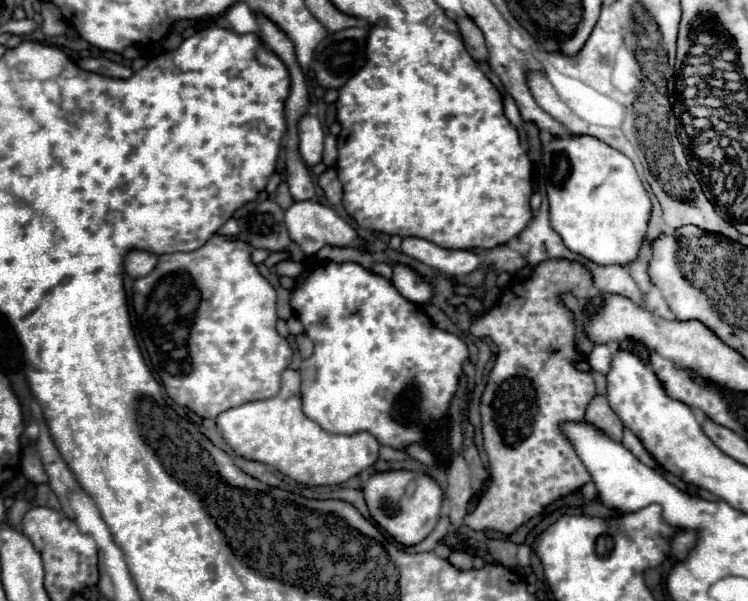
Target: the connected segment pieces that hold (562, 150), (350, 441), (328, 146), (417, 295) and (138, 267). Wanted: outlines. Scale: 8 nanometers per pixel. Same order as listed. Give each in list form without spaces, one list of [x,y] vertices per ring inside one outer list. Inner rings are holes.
[[[572,136],[554,138],[548,144],[542,162],[548,172],[546,194],[550,202],[550,226],[560,234],[564,246],[598,266],[630,266],[640,254],[652,212],[652,202],[634,170],[632,160],[592,136]]]
[[[298,370],[282,372],[282,388],[274,398],[244,402],[216,416],[216,428],[224,442],[242,458],[264,462],[296,482],[308,486],[342,484],[378,460],[378,440],[370,432],[330,434],[306,418],[300,400]]]
[[[326,134],[322,162],[327,167],[334,167],[337,162],[337,156],[338,149],[336,137],[331,134]]]
[[[406,264],[394,266],[392,284],[406,300],[412,300],[414,304],[426,304],[434,292],[434,286]]]
[[[132,250],[132,252],[128,252],[128,256],[124,260],[124,270],[132,278],[142,278],[148,272],[152,272],[152,268],[156,266],[156,260],[158,260],[156,254],[142,252],[142,250]]]

